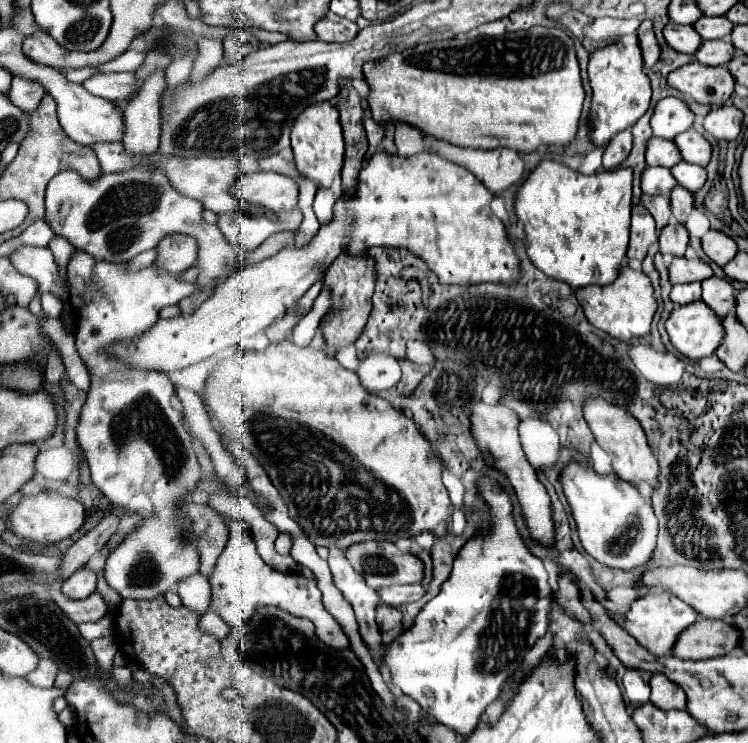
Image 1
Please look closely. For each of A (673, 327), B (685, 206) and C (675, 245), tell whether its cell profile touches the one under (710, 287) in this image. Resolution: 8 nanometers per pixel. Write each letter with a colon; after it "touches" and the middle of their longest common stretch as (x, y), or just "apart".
A: touches (711, 309)
B: apart
C: apart

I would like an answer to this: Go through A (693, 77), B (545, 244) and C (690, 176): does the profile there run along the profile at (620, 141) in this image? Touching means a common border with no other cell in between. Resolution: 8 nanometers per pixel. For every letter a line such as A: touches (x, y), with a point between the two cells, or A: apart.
A: apart
B: touches (611, 169)
C: apart

